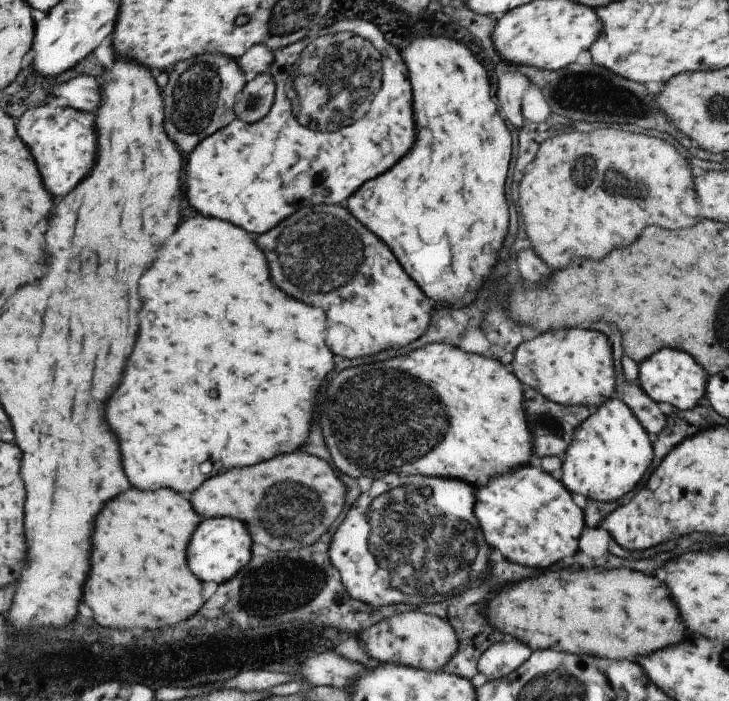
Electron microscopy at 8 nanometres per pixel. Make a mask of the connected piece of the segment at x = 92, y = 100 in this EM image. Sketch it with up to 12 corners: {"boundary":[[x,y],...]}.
{"boundary":[[91,76],[55,84],[51,96],[67,107],[95,112],[99,86]]}

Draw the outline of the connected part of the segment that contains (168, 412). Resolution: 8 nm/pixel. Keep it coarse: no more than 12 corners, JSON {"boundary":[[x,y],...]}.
{"boundary":[[185,220],[105,421],[129,484],[293,452],[323,312]]}

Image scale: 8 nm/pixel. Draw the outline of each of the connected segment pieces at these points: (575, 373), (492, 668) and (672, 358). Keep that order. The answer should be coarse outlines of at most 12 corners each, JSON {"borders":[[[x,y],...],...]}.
{"borders":[[[583,328],[521,342],[509,369],[557,404],[616,392],[609,342]],[[509,639],[479,656],[476,669],[487,681],[519,668],[531,650]],[[661,348],[639,363],[636,382],[653,402],[695,408],[705,370]]]}

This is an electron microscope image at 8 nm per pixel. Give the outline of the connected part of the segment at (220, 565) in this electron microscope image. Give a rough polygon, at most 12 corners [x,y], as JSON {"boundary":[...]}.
{"boundary":[[201,519],[185,549],[187,568],[215,584],[251,558],[244,524]]}

